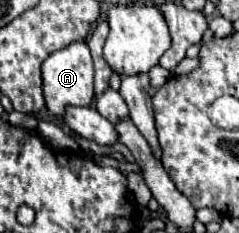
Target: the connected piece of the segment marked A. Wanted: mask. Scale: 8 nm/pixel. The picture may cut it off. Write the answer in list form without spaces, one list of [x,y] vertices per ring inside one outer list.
[[[71,43],[43,61],[43,95],[51,117],[63,117],[67,107],[89,107],[93,101],[93,59],[85,43]]]

